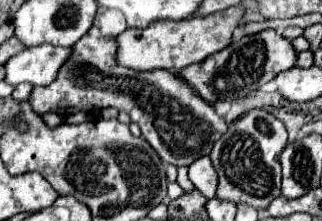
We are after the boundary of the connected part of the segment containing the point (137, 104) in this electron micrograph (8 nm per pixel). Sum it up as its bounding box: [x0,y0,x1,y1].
[29,26,229,166]

